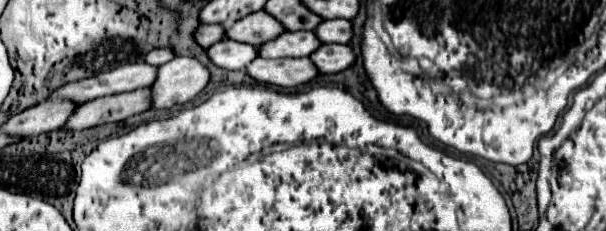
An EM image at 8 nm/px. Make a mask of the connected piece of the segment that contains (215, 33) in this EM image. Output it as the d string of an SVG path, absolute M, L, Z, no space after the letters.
M203 24L193 32L193 40L201 46L201 48L209 48L211 44L215 44L217 40L221 40L225 34L225 28L221 24Z

